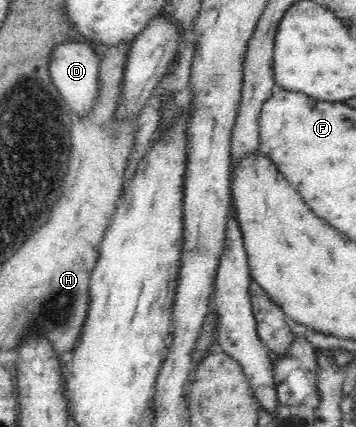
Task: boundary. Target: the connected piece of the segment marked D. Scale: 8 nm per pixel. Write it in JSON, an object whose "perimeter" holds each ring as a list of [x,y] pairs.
{"perimeter":[[[80,39],[65,41],[52,50],[48,64],[50,77],[74,119],[84,117],[94,107],[98,95],[99,53],[89,42]]]}

